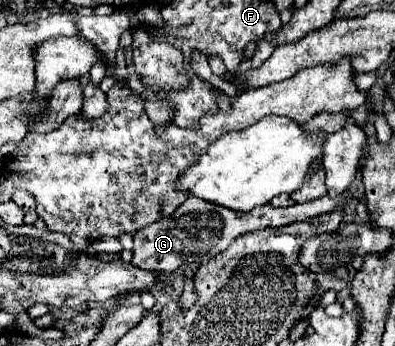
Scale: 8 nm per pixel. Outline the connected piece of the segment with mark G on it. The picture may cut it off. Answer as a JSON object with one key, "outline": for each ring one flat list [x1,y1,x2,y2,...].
{"outline":[[328,195,292,205,292,207,272,207,272,205,262,205,256,207,254,211,242,215,238,211,230,211,226,207,210,207,208,203,202,203,200,199,186,199,170,217,158,219,152,225,142,227,134,235,134,247,132,247,132,265,138,269,146,271,164,271,172,273,182,265,188,263,204,263,206,259,212,259,216,253,226,249,232,239,248,233,248,231,258,231,266,227,282,227,290,225,296,221,306,221,322,213,334,211,334,207,346,205,350,201,350,195,338,195,338,199,330,199]]}

